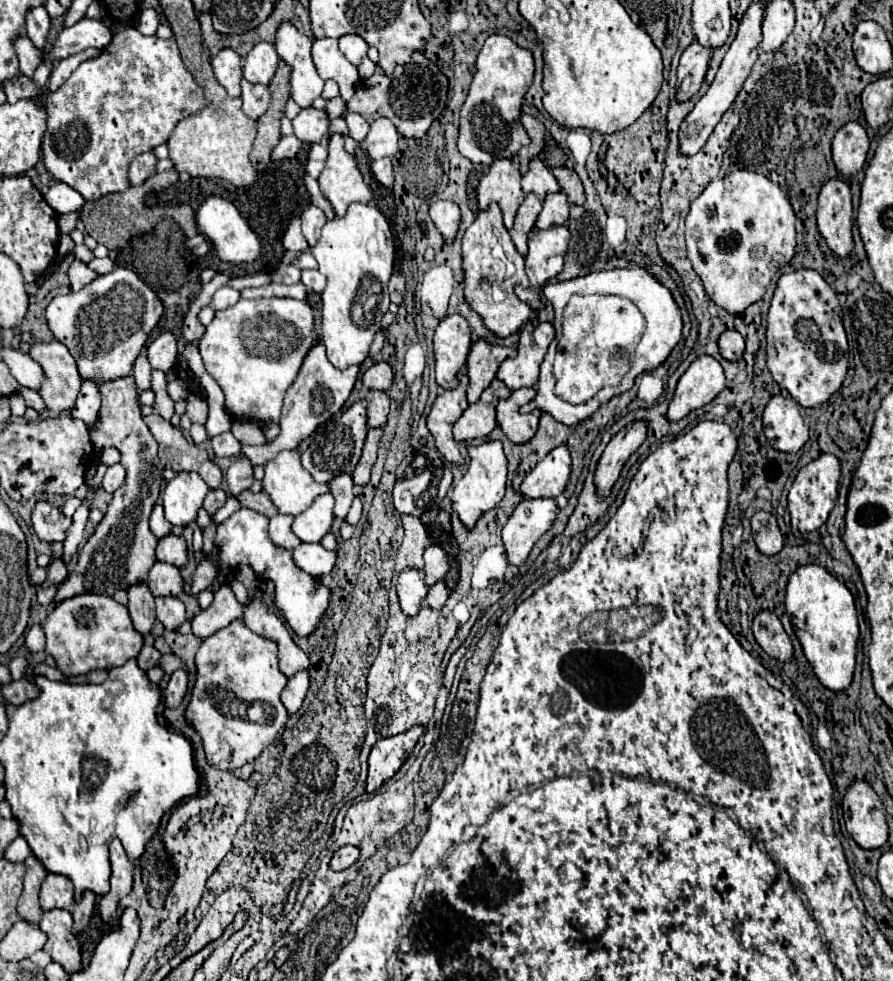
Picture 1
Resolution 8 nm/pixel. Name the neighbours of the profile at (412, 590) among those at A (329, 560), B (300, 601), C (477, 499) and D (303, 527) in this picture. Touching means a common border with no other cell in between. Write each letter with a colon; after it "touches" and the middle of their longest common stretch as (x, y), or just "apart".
A: apart
B: apart
C: apart
D: apart

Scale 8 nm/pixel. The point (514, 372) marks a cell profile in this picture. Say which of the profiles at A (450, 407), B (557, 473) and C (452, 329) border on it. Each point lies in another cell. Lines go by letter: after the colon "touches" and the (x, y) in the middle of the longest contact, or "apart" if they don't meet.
A: apart
B: apart
C: apart

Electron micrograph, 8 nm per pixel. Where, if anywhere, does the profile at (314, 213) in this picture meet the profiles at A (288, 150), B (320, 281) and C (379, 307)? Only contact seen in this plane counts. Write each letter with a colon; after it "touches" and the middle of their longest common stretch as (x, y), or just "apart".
A: apart
B: apart
C: touches (320, 235)

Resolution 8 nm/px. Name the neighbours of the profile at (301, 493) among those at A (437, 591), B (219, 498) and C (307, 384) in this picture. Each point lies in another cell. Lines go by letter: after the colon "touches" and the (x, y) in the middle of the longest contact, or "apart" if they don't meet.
A: apart
B: apart
C: touches (278, 453)

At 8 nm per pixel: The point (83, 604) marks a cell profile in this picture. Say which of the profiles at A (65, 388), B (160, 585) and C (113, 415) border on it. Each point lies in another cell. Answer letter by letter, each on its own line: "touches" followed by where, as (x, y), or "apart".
A: apart
B: apart
C: touches (82, 593)

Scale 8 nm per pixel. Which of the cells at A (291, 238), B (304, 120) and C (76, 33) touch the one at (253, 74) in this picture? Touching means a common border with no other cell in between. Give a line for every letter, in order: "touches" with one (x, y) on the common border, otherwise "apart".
A: apart
B: apart
C: apart

